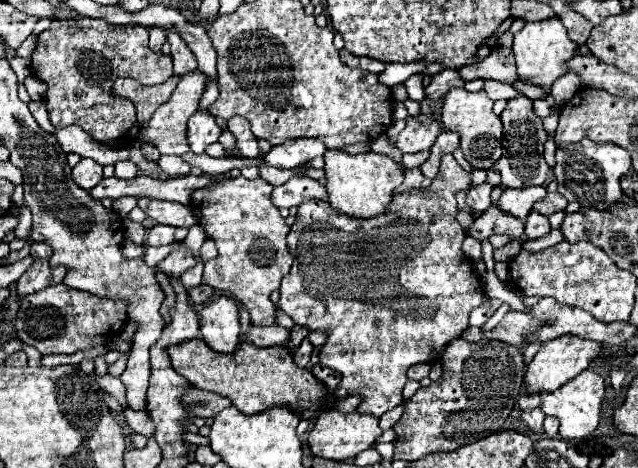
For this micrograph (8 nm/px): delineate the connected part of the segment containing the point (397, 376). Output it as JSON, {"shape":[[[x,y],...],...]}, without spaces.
{"shape":[[[447,154],[441,158],[441,166],[439,166],[439,172],[437,176],[433,178],[431,186],[423,188],[423,190],[413,190],[413,192],[403,192],[399,196],[393,196],[393,200],[389,202],[387,206],[387,212],[383,216],[377,216],[377,218],[353,218],[353,216],[347,216],[343,212],[337,212],[335,208],[331,208],[329,202],[323,202],[323,200],[305,200],[299,210],[297,210],[297,216],[295,216],[295,224],[291,226],[289,230],[289,236],[287,236],[287,246],[289,246],[289,252],[293,256],[293,268],[291,272],[281,280],[281,298],[277,302],[277,308],[283,310],[287,316],[293,318],[293,322],[297,326],[305,326],[309,332],[325,332],[327,334],[327,340],[325,344],[321,346],[319,350],[319,360],[323,366],[329,366],[337,372],[341,372],[341,382],[337,386],[337,390],[341,394],[347,394],[347,396],[353,396],[353,394],[359,394],[361,396],[361,404],[357,406],[355,412],[359,414],[371,414],[371,416],[381,416],[385,414],[387,410],[393,410],[395,406],[403,404],[403,386],[407,384],[407,370],[413,366],[413,364],[419,364],[419,362],[435,362],[441,358],[445,346],[455,340],[455,338],[461,338],[463,332],[469,328],[469,312],[477,306],[481,306],[483,302],[487,302],[487,294],[483,290],[483,284],[481,284],[481,278],[477,276],[477,272],[473,270],[473,262],[461,252],[461,242],[465,238],[465,230],[459,226],[457,222],[457,192],[461,190],[467,190],[471,186],[471,178],[469,174],[457,164],[457,160],[453,158],[453,154]]]}

